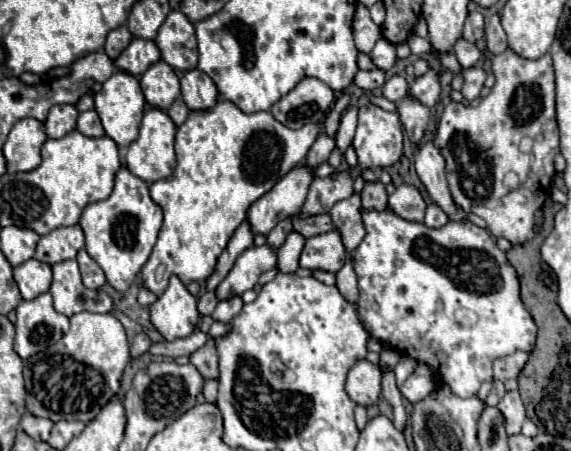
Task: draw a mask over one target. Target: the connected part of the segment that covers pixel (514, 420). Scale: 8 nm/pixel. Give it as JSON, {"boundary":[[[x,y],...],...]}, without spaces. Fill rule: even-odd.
{"boundary":[[[508,391],[498,407],[500,407],[500,411],[502,411],[504,419],[506,419],[508,435],[518,435],[520,429],[522,429],[522,423],[526,419],[526,409],[522,405],[520,393],[518,391]]]}

